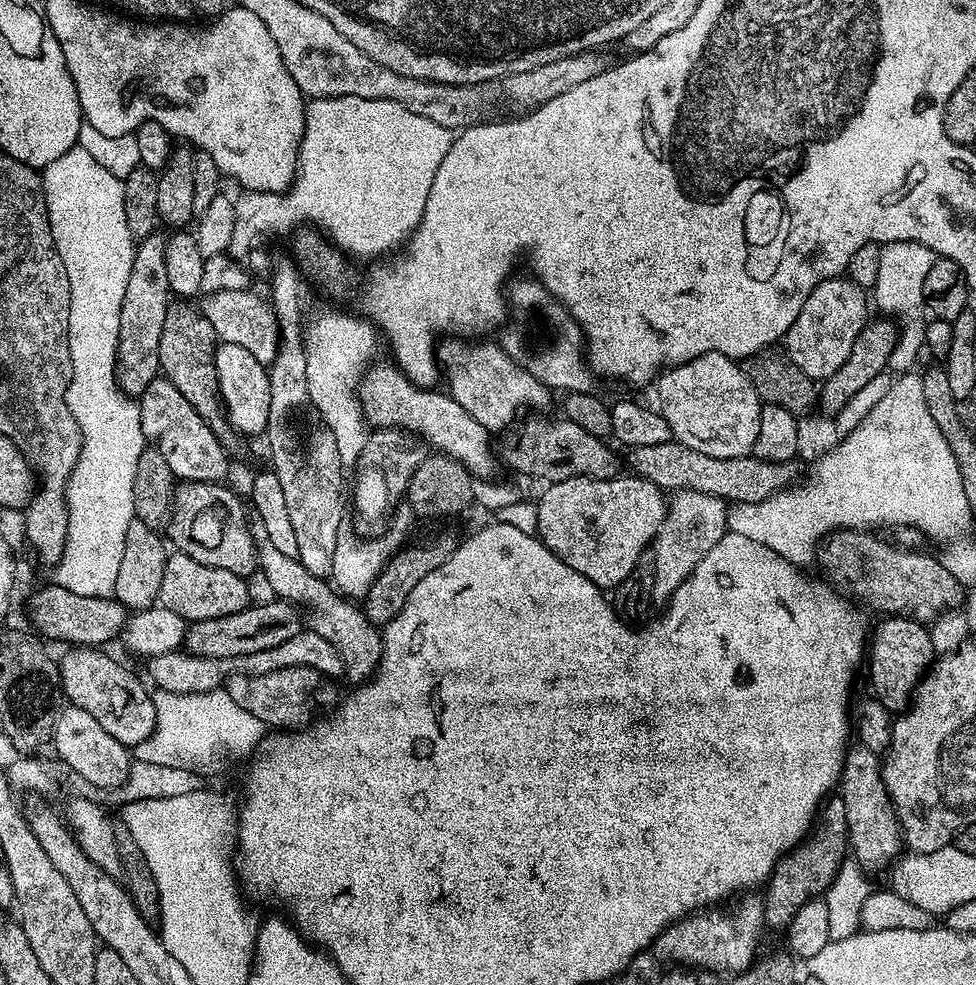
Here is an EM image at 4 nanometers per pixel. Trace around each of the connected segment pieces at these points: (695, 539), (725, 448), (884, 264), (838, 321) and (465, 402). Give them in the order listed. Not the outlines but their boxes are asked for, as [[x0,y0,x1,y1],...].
[[650,488,728,598],[659,352,762,458],[874,240,937,374],[782,278,870,382],[442,338,550,434]]

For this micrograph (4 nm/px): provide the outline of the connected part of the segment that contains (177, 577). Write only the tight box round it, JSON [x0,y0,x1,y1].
[158,550,249,622]

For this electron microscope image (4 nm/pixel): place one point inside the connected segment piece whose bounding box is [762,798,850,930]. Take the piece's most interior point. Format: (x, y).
(810, 868)

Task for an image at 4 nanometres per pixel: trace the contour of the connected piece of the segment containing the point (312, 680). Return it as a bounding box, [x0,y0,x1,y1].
[226,666,318,726]

